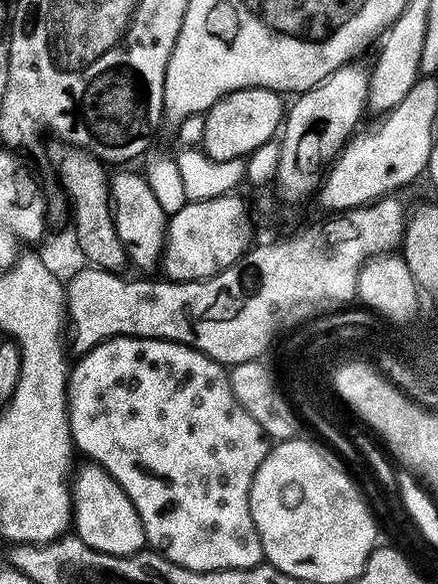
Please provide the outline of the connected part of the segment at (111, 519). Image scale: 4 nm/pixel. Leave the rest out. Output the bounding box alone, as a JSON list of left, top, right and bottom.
[70,461,145,555]

